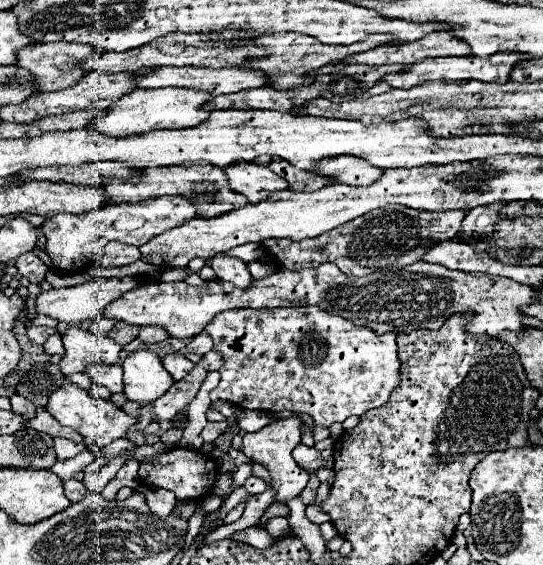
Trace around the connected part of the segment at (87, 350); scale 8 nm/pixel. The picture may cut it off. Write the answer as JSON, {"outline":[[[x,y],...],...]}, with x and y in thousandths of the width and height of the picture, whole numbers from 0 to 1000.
{"outline":[[[129,577],[114,591],[114,605],[122,627],[110,637],[110,655],[118,665],[129,665],[136,658],[155,658],[158,648],[180,637],[195,644],[214,644],[225,619],[225,612],[214,609],[203,595],[180,595],[166,584],[151,584],[140,577]]]}

